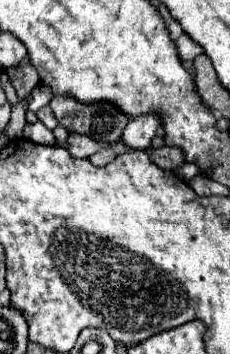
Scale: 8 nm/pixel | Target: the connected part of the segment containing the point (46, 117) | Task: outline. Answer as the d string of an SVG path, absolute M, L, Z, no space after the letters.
M42 107L42 109L36 113L36 117L38 117L48 129L54 129L54 127L58 125L58 121L56 121L56 117L54 117L54 113L52 113L50 107Z

